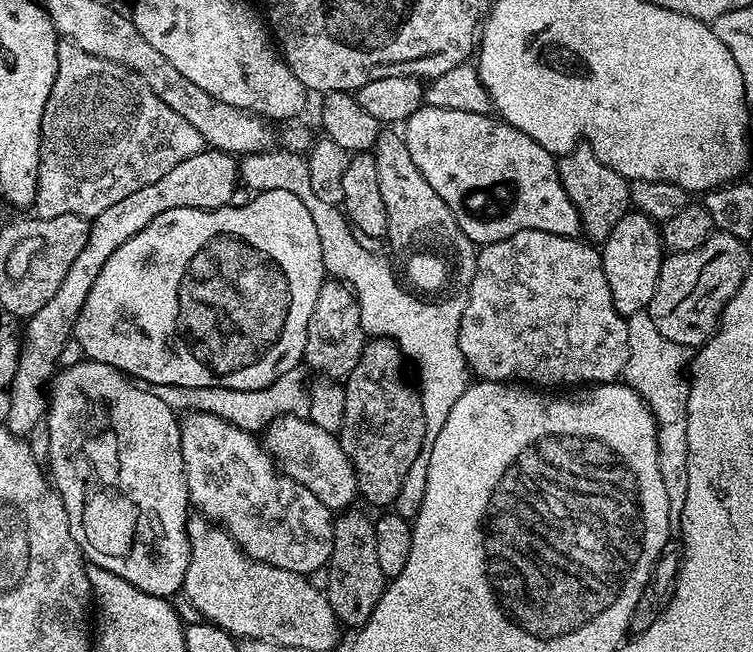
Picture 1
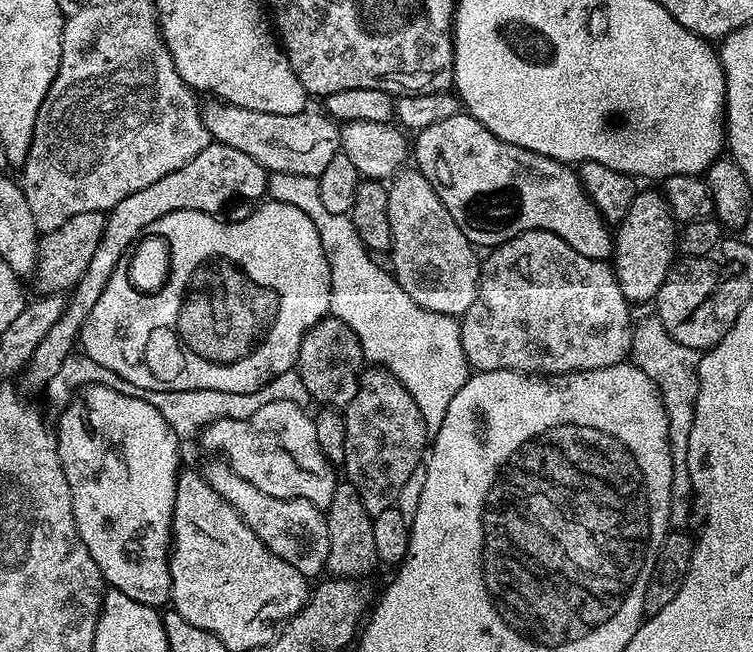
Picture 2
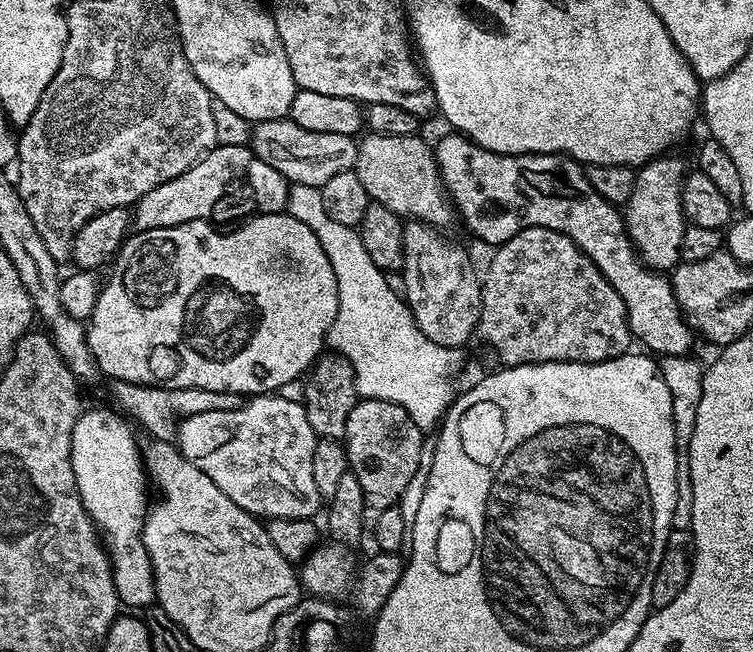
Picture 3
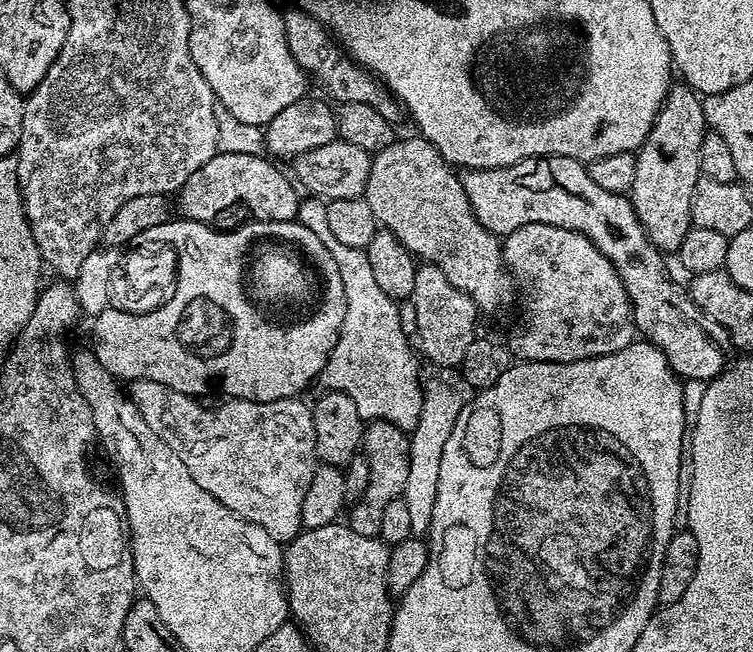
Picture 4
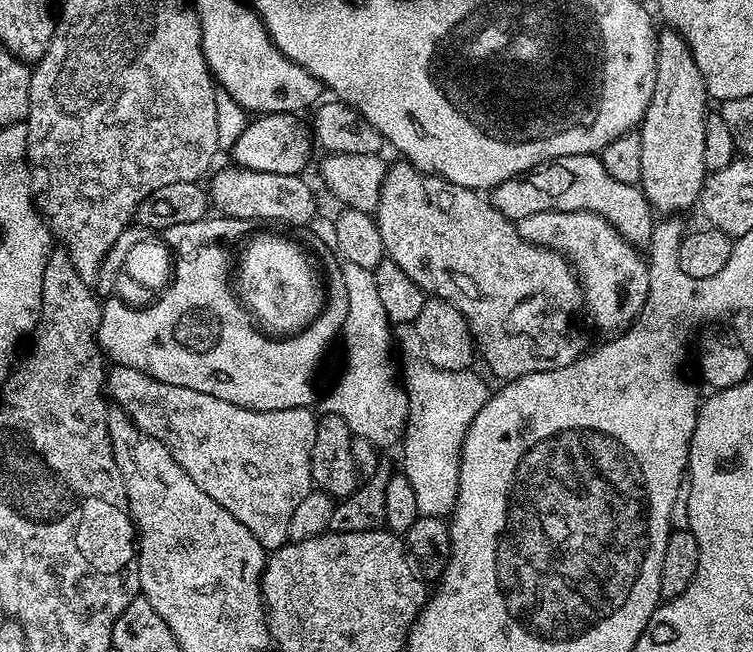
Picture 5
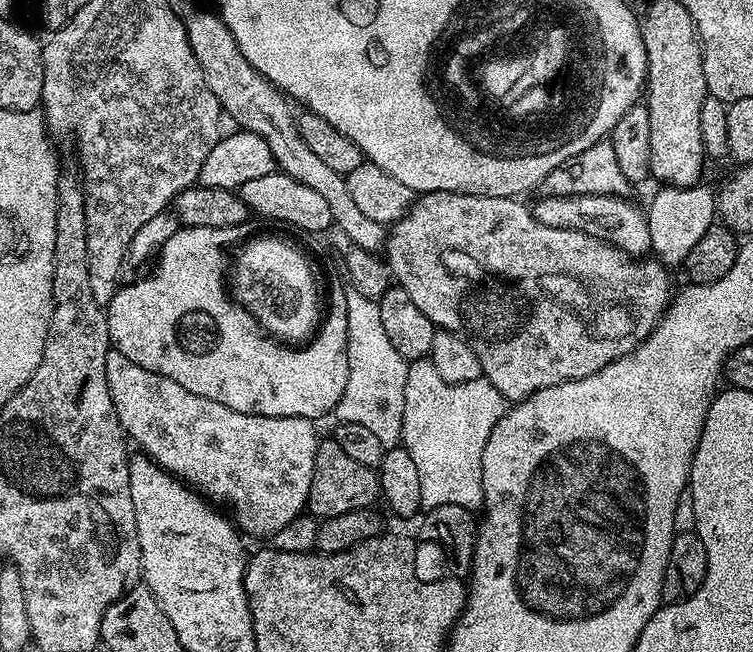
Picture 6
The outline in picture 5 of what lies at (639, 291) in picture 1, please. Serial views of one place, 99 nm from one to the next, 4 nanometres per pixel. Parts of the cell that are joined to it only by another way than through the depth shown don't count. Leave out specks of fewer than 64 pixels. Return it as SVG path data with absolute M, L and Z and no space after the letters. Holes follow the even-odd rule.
M671 30L661 31L656 37L654 94L650 94L650 106L646 106L646 114L638 125L642 138L642 178L638 186L657 213L684 214L680 212L686 211L691 204L693 207L700 199L706 175L702 158L706 118L710 115L708 104L710 105L710 97L702 82L702 70L698 70L698 62L694 62L690 46L678 33Z

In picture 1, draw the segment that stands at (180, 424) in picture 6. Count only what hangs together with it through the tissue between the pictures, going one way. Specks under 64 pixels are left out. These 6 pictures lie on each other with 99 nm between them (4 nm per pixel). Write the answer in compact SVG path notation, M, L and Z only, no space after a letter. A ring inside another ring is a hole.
M280 416L269 422L266 435L266 447L271 453L276 467L283 475L294 478L318 502L322 502L330 510L344 510L358 500L356 471L342 450L337 433L322 430L322 426L314 426L314 422L302 416Z

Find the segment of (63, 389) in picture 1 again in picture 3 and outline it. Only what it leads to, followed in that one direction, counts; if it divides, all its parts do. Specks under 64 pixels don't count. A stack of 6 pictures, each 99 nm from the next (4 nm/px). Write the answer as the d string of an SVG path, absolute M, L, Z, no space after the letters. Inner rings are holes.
M108 408L81 411L70 442L70 462L74 466L74 482L78 486L82 506L99 529L98 535L112 562L112 577L121 605L128 610L144 610L156 600L156 579L150 554L144 545L144 519L148 517L150 507L150 481L144 470L141 445L136 445L136 436L132 433L133 425L123 415L120 416L115 416Z

